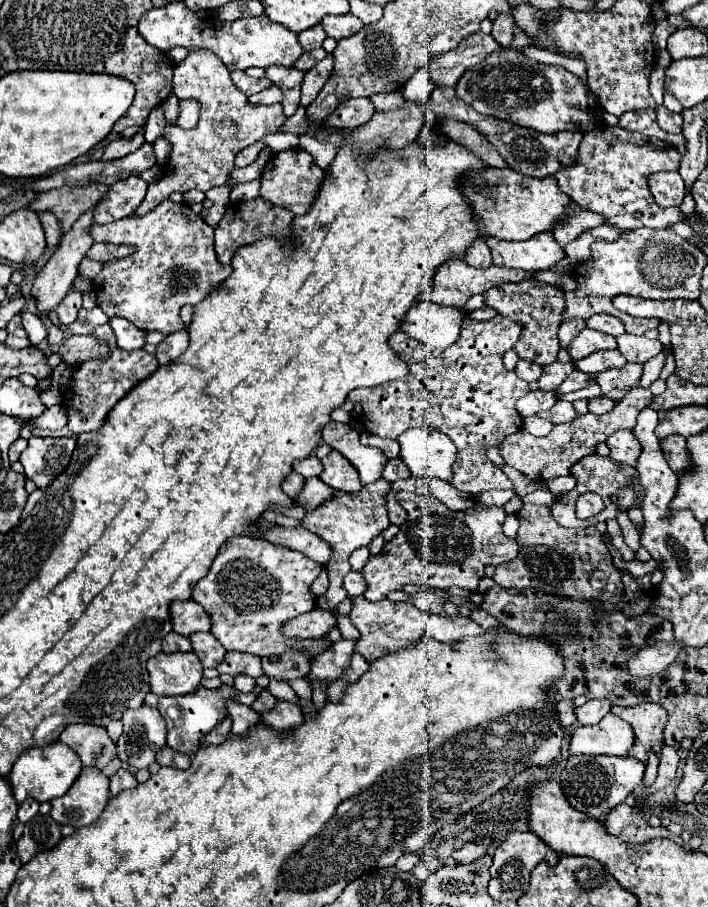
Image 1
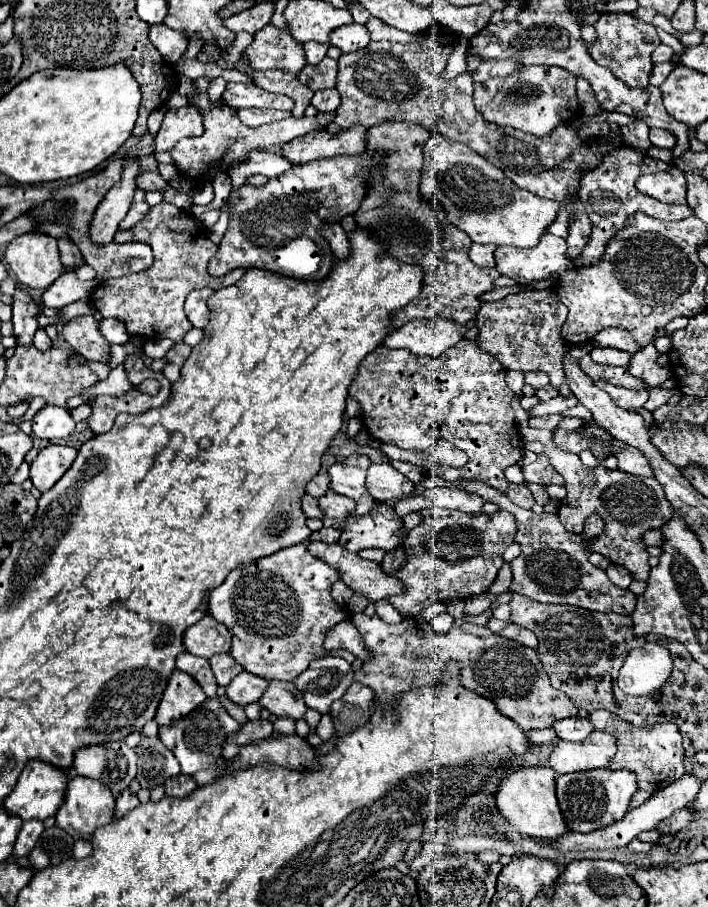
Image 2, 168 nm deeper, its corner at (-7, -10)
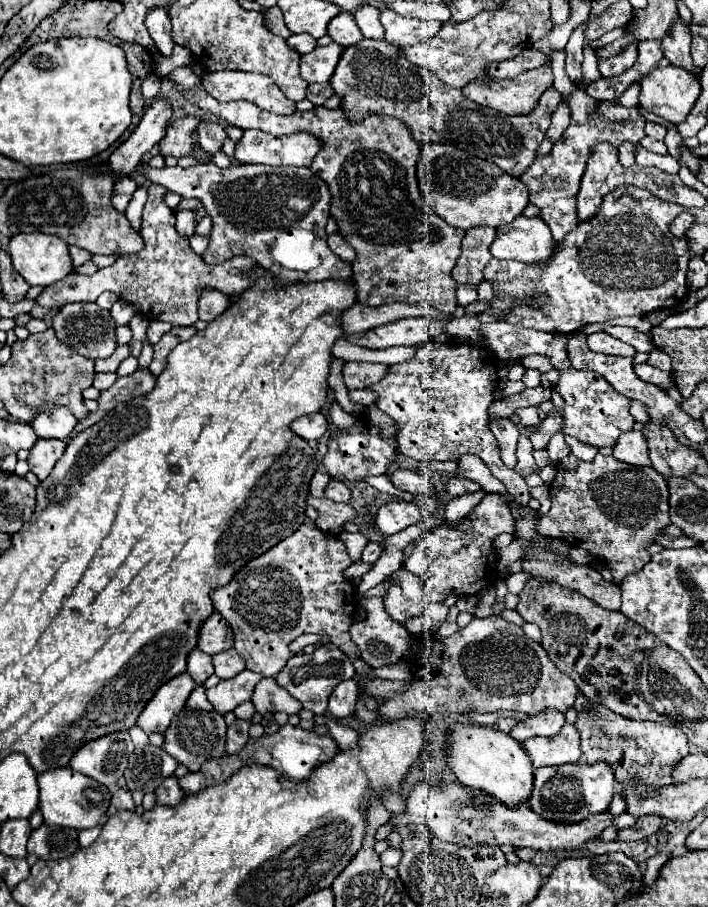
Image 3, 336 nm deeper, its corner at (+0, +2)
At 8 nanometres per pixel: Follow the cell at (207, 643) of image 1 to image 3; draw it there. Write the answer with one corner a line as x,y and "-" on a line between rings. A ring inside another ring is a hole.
226,651
226,653
218,653
212,657
214,659
214,669
216,669
216,675
220,679
230,679
230,677
236,677
238,673
242,673
246,669
246,663
244,659
234,651

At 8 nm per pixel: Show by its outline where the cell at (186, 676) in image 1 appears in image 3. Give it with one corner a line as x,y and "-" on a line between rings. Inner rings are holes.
182,673
182,677
174,677
174,681
162,685
162,689
152,697
150,705
146,705
146,709
140,713
136,725
146,735
164,733
172,717
184,709
194,687
196,683
188,673

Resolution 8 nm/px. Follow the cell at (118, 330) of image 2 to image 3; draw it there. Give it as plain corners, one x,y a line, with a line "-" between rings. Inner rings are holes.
118,299
118,301
112,305
110,313
112,313
116,325
126,325
126,323
130,323
130,319
132,319
134,315
138,315
138,309
136,309
134,305
126,303
124,299

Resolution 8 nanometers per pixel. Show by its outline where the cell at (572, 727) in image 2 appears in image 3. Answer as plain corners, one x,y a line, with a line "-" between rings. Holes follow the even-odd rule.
548,709
546,713
540,713
536,717
530,717
522,723
516,723
516,727
510,731
510,737
524,743
530,737
554,737
560,727
564,725
566,717
562,713
554,713
554,709

